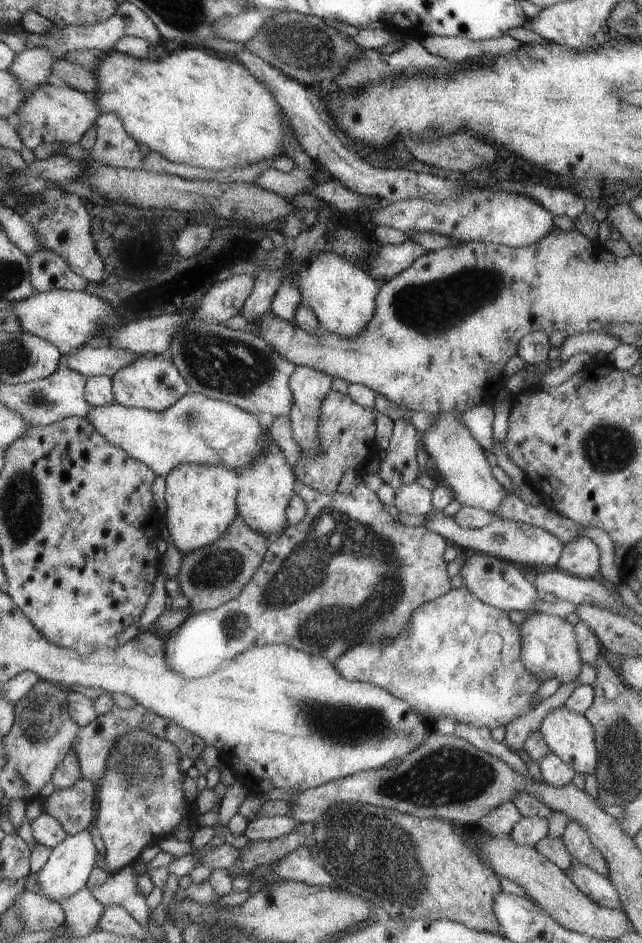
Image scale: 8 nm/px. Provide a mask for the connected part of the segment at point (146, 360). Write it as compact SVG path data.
M165 354L140 355L132 364L126 364L124 368L120 368L111 379L116 403L156 412L170 408L170 405L190 392L181 372L178 372L178 368Z

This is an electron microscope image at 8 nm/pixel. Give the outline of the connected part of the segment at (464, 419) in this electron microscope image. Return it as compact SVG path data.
M477 404L470 410L460 414L460 422L468 428L470 434L478 440L478 444L484 450L493 450L494 431L492 422L494 422L494 408L491 404Z

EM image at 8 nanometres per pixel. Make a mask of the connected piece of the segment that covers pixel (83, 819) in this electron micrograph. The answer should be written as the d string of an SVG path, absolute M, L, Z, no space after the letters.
M81 777L70 788L58 789L46 797L44 810L62 825L67 836L90 829L94 792L98 784Z

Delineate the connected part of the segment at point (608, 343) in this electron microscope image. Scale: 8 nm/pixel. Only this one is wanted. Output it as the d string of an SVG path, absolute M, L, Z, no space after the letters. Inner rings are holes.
M601 331L586 332L586 334L574 334L564 340L560 347L560 354L563 361L572 358L573 354L589 352L592 356L597 352L611 353L620 346L620 340L614 336L607 335Z

